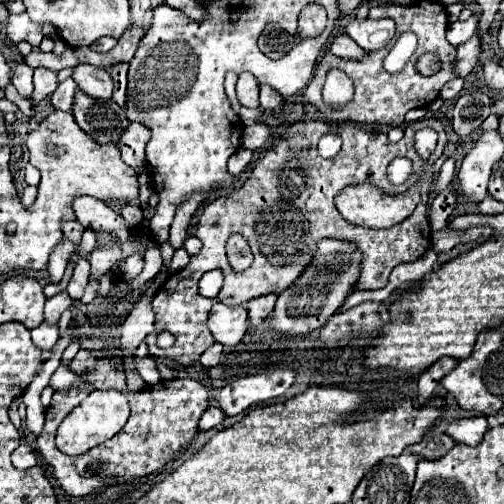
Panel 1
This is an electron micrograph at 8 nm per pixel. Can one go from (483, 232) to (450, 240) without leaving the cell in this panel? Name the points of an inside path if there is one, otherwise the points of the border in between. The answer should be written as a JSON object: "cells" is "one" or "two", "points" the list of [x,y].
{"cells":"one","points":[[466,237]]}

